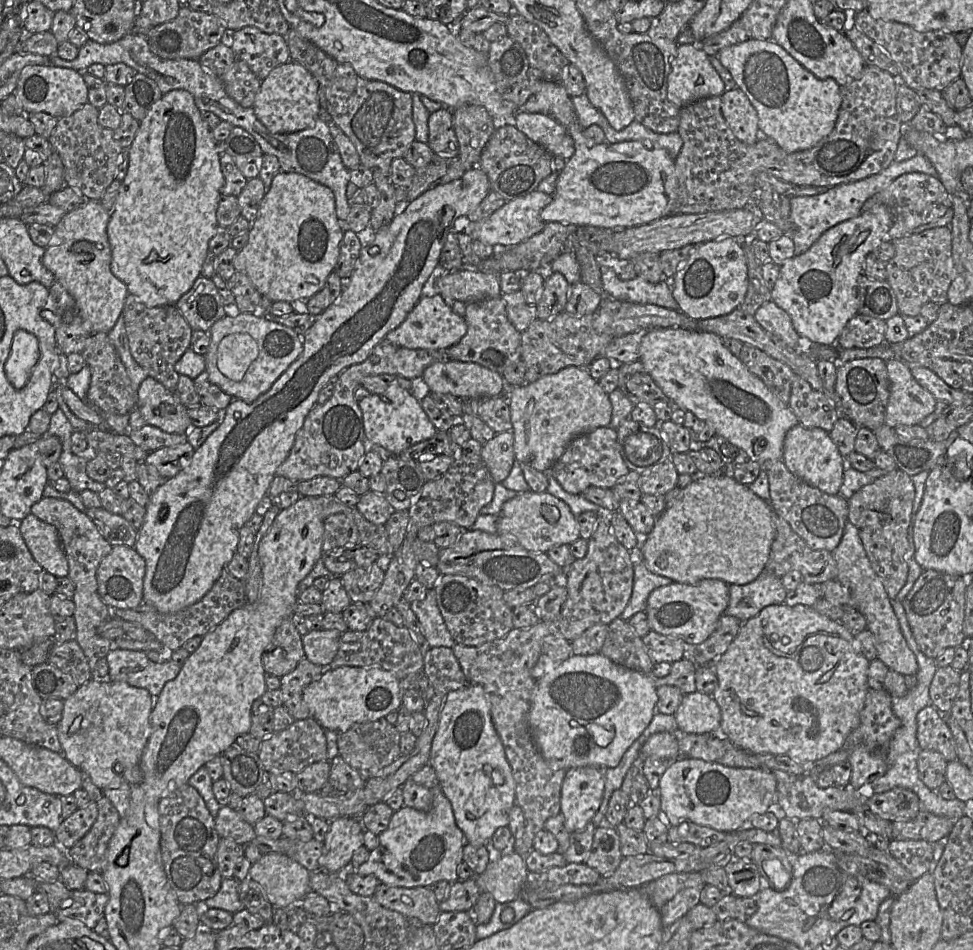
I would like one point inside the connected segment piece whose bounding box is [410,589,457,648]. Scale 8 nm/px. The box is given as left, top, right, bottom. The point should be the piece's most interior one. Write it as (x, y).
(433, 627)

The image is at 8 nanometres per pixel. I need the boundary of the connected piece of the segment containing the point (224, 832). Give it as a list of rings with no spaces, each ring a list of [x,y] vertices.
[[[228,805],[219,810],[215,817],[215,827],[221,838],[230,839],[241,845],[249,844],[258,837],[254,827]]]

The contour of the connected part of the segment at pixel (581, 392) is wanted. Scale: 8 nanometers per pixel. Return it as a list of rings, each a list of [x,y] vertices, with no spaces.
[[[568,366],[535,382],[506,388],[514,434],[515,459],[541,472],[549,472],[577,436],[609,426],[612,404],[609,395],[587,368]]]

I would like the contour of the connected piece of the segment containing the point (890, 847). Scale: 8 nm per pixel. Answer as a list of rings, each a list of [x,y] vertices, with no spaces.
[[[890,840],[886,843],[885,849],[901,863],[901,865],[910,873],[913,880],[919,879],[927,872],[932,873],[936,864],[933,859],[933,844],[925,840]]]

